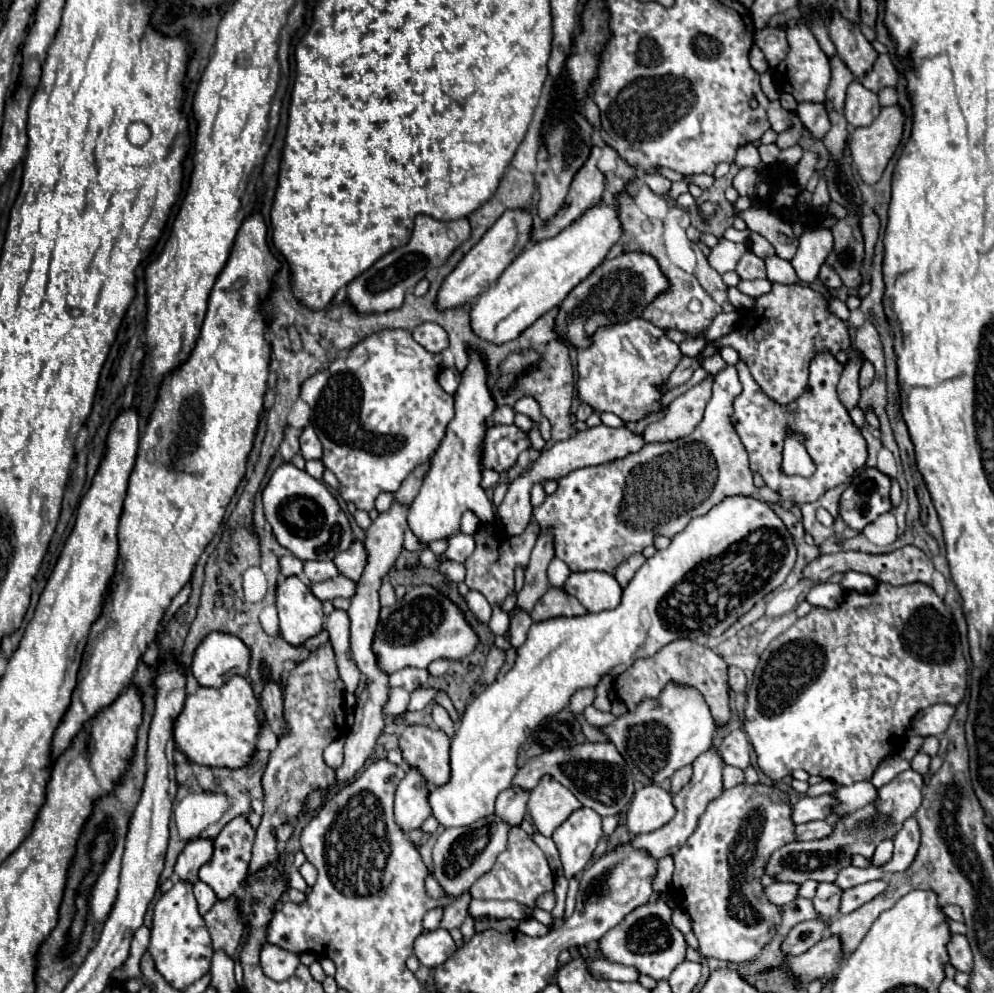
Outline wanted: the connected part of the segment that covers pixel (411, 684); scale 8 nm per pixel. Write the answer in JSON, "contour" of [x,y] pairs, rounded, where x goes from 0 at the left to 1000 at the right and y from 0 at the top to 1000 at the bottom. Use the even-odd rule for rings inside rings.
{"contour":[[[406,672],[404,676],[398,676],[392,680],[392,692],[406,692],[408,696],[416,696],[425,690],[429,690],[433,678],[429,674],[421,672]]]}

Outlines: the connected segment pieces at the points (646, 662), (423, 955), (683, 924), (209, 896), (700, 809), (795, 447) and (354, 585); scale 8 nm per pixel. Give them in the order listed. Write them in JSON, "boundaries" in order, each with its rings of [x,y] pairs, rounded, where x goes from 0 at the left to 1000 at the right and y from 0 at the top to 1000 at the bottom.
{"boundaries":[[[[680,644],[678,648],[672,648],[662,660],[654,664],[642,664],[638,670],[634,670],[626,680],[620,682],[618,692],[622,702],[628,706],[632,716],[640,716],[640,712],[648,704],[662,704],[666,694],[672,688],[698,692],[706,698],[708,706],[714,712],[714,718],[720,726],[720,730],[732,730],[736,716],[734,716],[734,690],[732,690],[732,670],[730,666],[718,658],[716,654],[702,650],[702,648],[690,648],[694,644]]],[[[439,936],[433,940],[425,940],[416,948],[416,960],[429,974],[441,974],[445,972],[457,958],[455,944],[449,936]]],[[[678,915],[676,930],[678,930],[678,934],[680,934],[680,936],[684,936],[688,942],[690,942],[690,940],[694,940],[694,936],[696,936],[694,923],[692,923],[692,919],[690,919],[688,915]]],[[[197,887],[195,889],[195,901],[197,901],[197,907],[199,907],[201,921],[207,921],[213,915],[213,911],[217,909],[215,897],[207,889],[203,889],[203,887]]],[[[712,754],[708,756],[706,760],[700,762],[700,766],[696,768],[698,772],[698,778],[696,778],[696,784],[692,791],[688,791],[680,801],[678,801],[678,811],[680,811],[680,823],[670,829],[668,833],[660,835],[660,837],[654,837],[654,839],[648,839],[648,841],[642,841],[636,845],[636,849],[642,849],[642,853],[650,853],[650,857],[654,857],[654,861],[658,861],[660,865],[666,865],[670,861],[678,861],[690,847],[692,843],[700,837],[702,833],[702,827],[706,823],[706,819],[710,817],[710,811],[714,805],[722,803],[728,793],[726,793],[726,760],[722,754]]],[[[793,434],[789,452],[787,452],[787,468],[785,474],[789,478],[805,478],[805,480],[815,480],[821,474],[821,466],[813,458],[811,450],[811,440],[803,434]]],[[[340,579],[340,583],[332,583],[328,587],[314,587],[312,593],[316,595],[316,599],[324,605],[328,603],[336,603],[336,601],[348,601],[348,603],[354,603],[358,599],[358,593],[360,593],[360,585],[354,585],[346,579]]]]}

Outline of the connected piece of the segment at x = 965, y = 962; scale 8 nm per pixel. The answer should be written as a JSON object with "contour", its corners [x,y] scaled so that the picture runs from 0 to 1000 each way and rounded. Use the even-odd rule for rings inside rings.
{"contour":[[[958,942],[956,950],[954,950],[954,962],[956,962],[956,970],[960,972],[962,978],[972,978],[978,980],[978,958],[974,952],[974,946],[970,942]]]}

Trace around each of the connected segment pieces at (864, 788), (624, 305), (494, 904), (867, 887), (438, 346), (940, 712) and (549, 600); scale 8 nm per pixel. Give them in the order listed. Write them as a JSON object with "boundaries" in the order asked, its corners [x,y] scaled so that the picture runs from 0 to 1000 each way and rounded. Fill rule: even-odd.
{"boundaries":[[[[867,787],[867,789],[847,793],[845,797],[839,797],[839,801],[845,805],[845,811],[841,813],[841,821],[845,823],[875,809],[875,805],[879,805],[881,801],[881,793],[877,793],[875,787]]],[[[632,253],[618,261],[610,261],[588,283],[584,283],[563,305],[557,335],[571,349],[594,349],[596,339],[604,329],[630,325],[634,321],[644,319],[646,313],[672,291],[672,279],[666,275],[662,263],[652,255]]],[[[475,907],[473,909],[473,921],[483,923],[483,921],[495,921],[495,923],[515,923],[519,927],[537,923],[552,937],[557,935],[556,922],[541,913],[529,913],[519,907]]],[[[873,887],[873,889],[869,889],[867,893],[859,893],[859,895],[855,895],[855,897],[849,897],[845,917],[847,917],[847,919],[857,919],[859,915],[867,913],[869,909],[873,909],[873,907],[877,907],[879,903],[883,903],[885,899],[889,899],[891,893],[893,893],[891,887]]],[[[423,325],[414,333],[414,337],[421,345],[425,345],[425,349],[429,349],[435,355],[443,355],[451,349],[451,337],[441,325]]],[[[942,708],[942,710],[926,716],[920,722],[920,728],[915,730],[918,732],[918,738],[928,740],[928,742],[946,740],[946,738],[950,738],[954,734],[958,720],[960,720],[960,710]]],[[[553,591],[545,599],[545,603],[541,603],[541,607],[537,609],[537,613],[533,615],[533,621],[537,625],[551,625],[557,621],[577,621],[588,617],[590,613],[581,607],[581,603],[577,603],[575,599],[569,599],[565,593]]]]}

